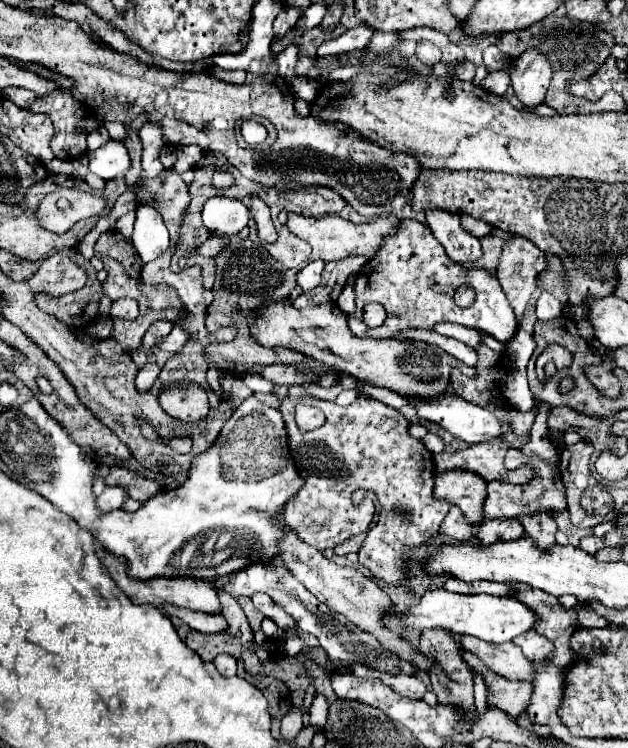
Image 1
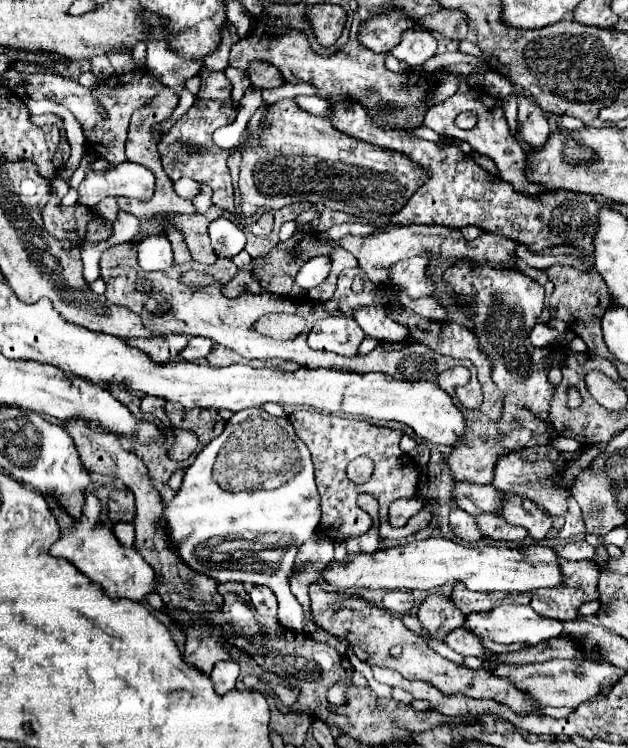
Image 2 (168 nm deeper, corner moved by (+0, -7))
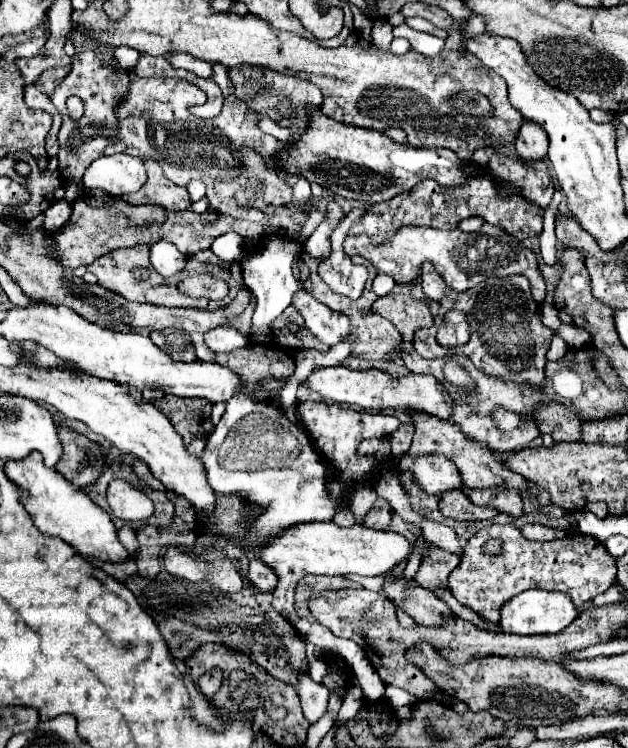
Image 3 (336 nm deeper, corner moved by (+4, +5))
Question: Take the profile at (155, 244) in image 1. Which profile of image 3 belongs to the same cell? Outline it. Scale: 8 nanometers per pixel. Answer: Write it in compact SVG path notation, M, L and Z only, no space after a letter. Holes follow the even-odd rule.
M159 240L151 244L151 264L163 278L171 278L185 268L187 256L181 254L171 242Z

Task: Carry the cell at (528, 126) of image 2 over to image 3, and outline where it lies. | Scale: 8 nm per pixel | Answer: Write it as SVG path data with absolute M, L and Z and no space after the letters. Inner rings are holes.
M527 120L521 126L521 132L519 132L517 140L515 140L515 148L517 148L517 156L521 160L537 162L537 160L543 160L547 156L549 138L545 136L545 130L541 126Z

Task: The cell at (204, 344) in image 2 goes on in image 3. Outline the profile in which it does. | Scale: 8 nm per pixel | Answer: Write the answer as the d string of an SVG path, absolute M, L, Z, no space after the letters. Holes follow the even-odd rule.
M223 326L223 328L215 328L209 330L205 334L205 342L213 352L231 352L237 348L243 348L249 344L249 338L243 336L239 330Z

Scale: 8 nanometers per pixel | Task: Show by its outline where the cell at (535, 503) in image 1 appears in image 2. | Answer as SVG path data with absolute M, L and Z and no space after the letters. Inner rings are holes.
M455 484L453 498L457 506L471 516L479 514L501 514L505 492L489 486L475 486L475 484Z

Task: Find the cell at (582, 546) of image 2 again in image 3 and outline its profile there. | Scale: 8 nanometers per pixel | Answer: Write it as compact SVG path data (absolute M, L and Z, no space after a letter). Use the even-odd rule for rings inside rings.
M525 524L523 536L529 540L555 540L555 538L563 538L565 530L553 530L551 526L543 526L543 524Z

